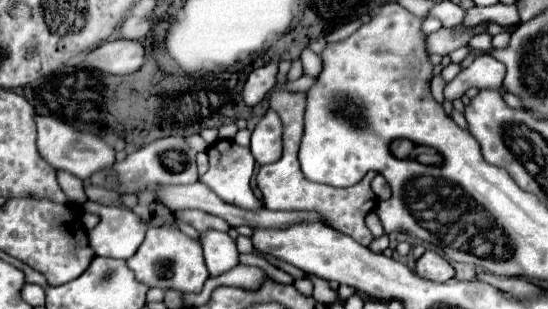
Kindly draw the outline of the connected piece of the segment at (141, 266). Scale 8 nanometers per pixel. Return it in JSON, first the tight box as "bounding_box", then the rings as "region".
{"bounding_box":[126,228,210,292],"region":[[[150,228],[146,232],[144,242],[140,244],[138,252],[126,260],[128,268],[134,270],[138,282],[156,288],[174,288],[180,292],[200,292],[206,278],[210,276],[202,258],[202,246],[196,240],[190,240],[176,228]]]}

